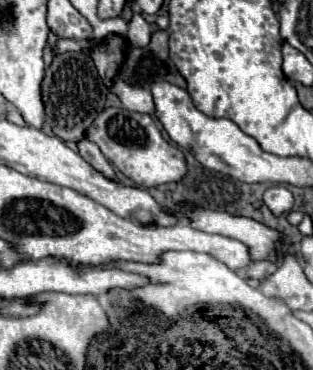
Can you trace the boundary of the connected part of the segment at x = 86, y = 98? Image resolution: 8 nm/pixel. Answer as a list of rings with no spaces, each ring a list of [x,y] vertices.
[[[64,52],[58,54],[48,66],[42,82],[42,94],[44,94],[44,110],[48,118],[46,124],[50,126],[50,130],[64,142],[76,144],[84,138],[84,132],[94,122],[94,118],[104,110],[108,88],[98,76],[94,60],[88,54]]]

